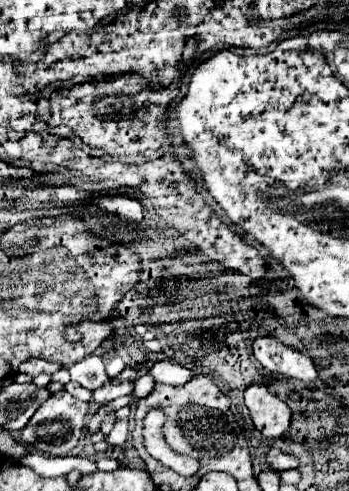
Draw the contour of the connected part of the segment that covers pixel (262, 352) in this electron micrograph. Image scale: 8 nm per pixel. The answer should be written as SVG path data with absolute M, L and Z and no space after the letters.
M265 335L257 337L253 343L253 351L259 363L271 373L279 373L287 379L299 379L299 381L315 381L319 377L309 357L281 345L273 337Z

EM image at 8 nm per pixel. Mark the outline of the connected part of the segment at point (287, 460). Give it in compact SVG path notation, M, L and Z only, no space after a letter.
M271 449L267 455L265 455L265 465L271 467L273 471L287 471L287 469L295 469L299 465L299 461L291 455L285 455L277 449Z

